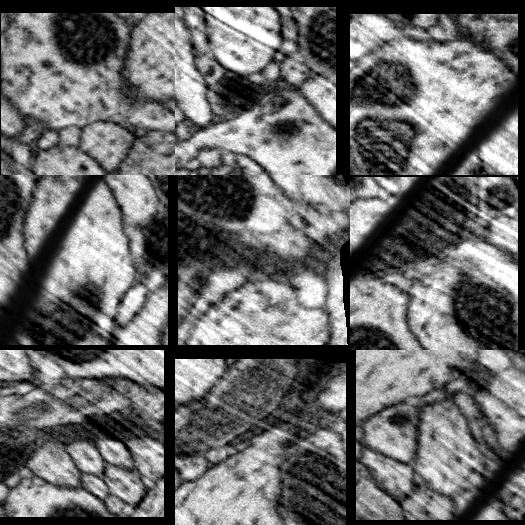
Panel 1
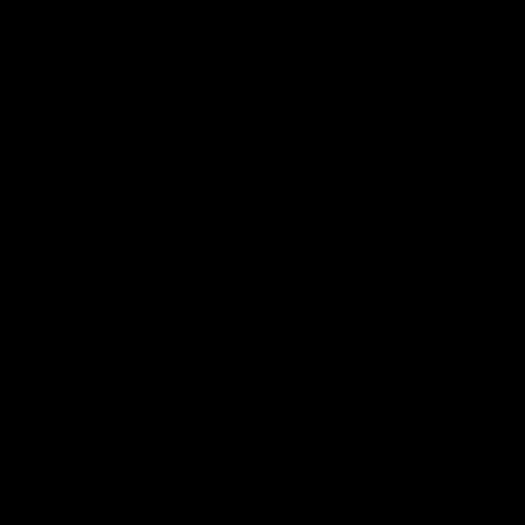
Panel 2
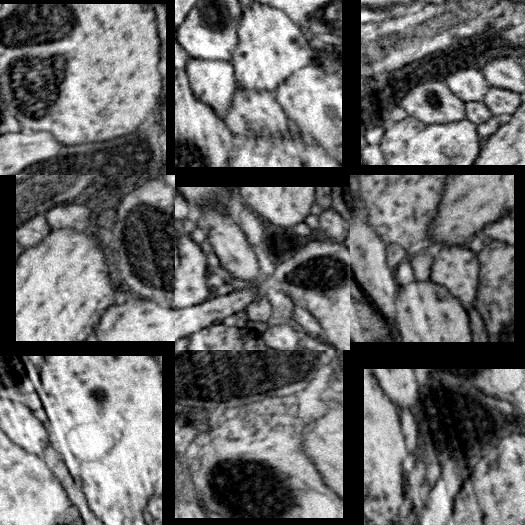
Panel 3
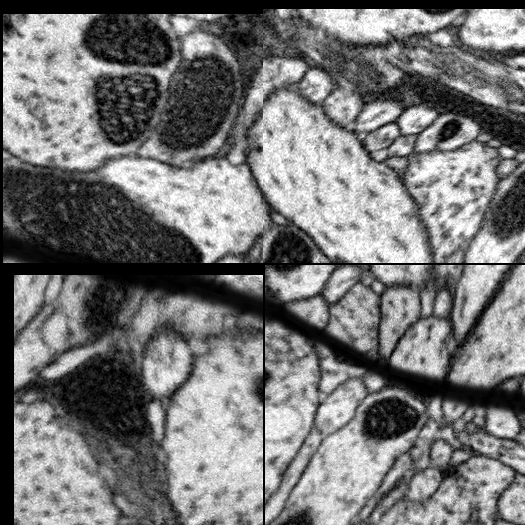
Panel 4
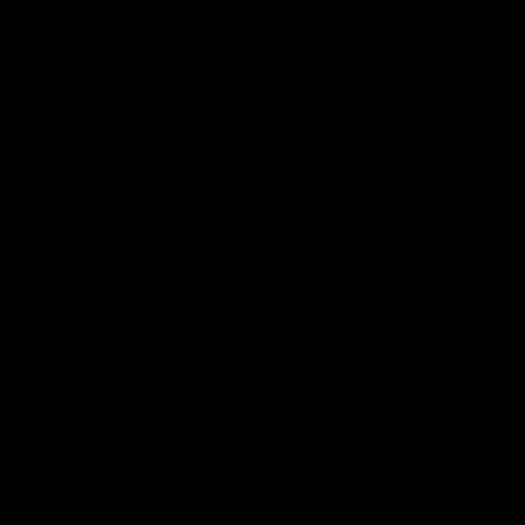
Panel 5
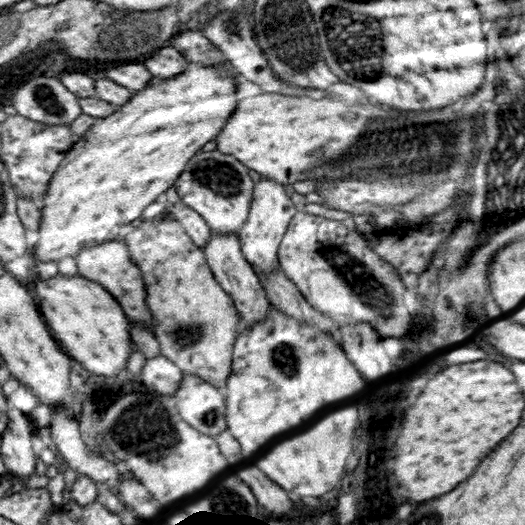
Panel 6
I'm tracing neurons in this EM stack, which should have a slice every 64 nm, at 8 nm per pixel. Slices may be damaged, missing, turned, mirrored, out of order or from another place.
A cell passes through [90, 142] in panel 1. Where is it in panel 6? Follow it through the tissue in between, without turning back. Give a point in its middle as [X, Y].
[106, 265]

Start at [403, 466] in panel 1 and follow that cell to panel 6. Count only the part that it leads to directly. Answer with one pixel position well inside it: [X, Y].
[224, 257]

